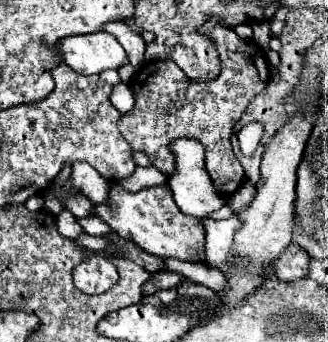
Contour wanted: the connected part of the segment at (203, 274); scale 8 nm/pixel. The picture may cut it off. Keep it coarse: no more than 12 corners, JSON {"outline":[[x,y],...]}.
{"outline":[[166,259],[170,271],[222,291],[226,275],[202,263]]}

